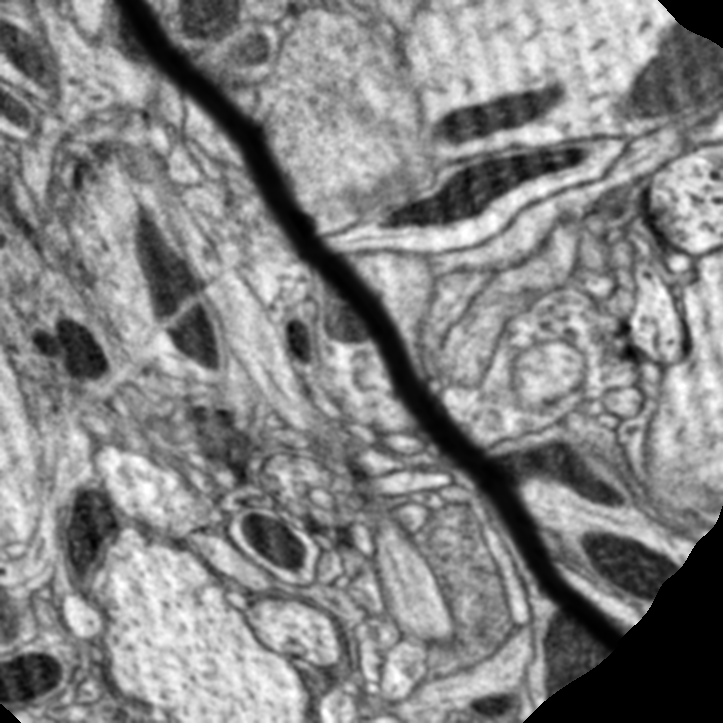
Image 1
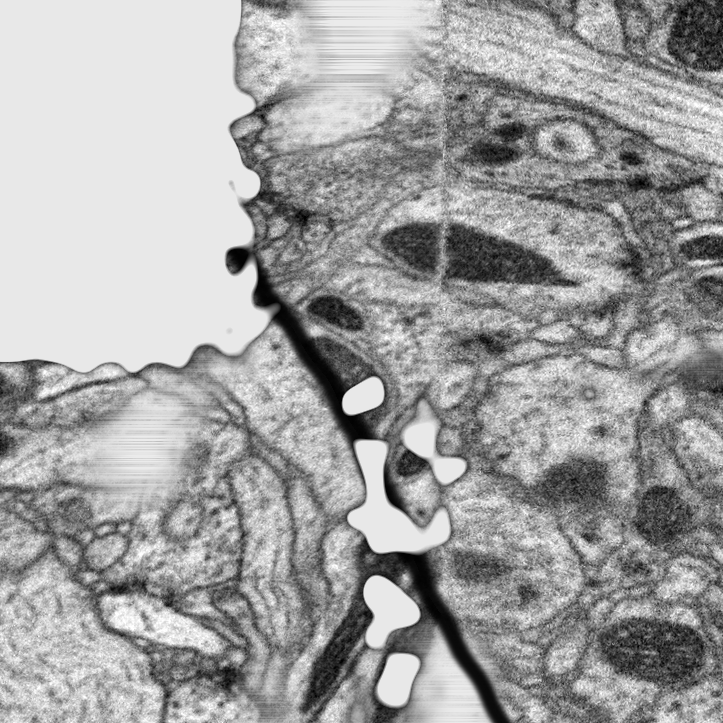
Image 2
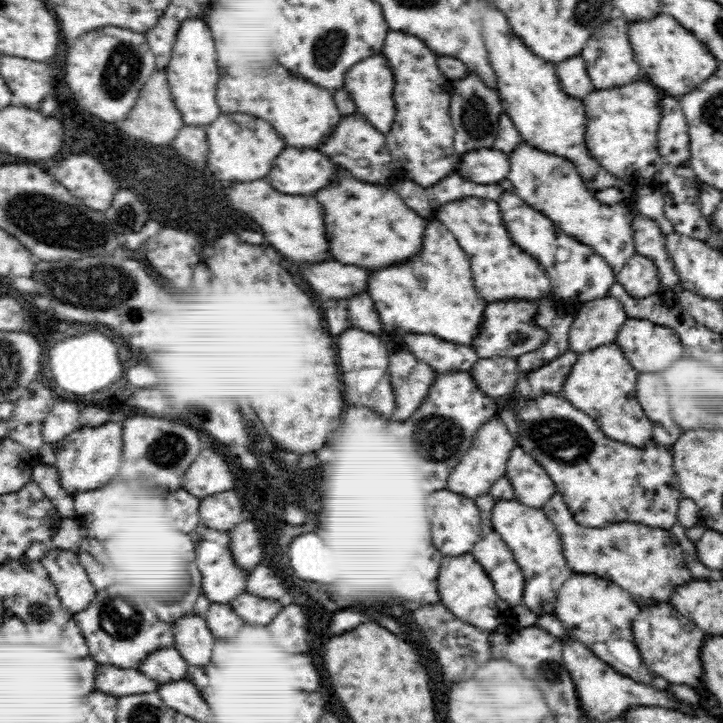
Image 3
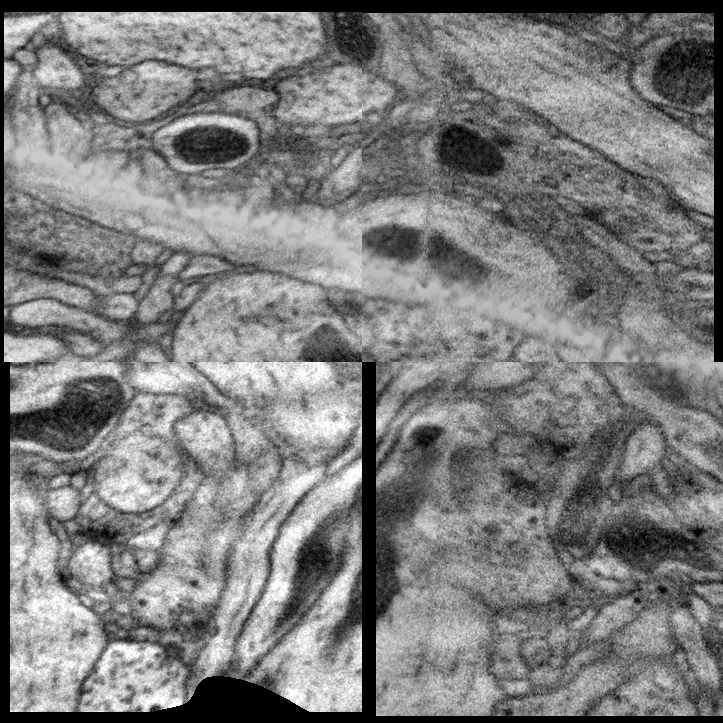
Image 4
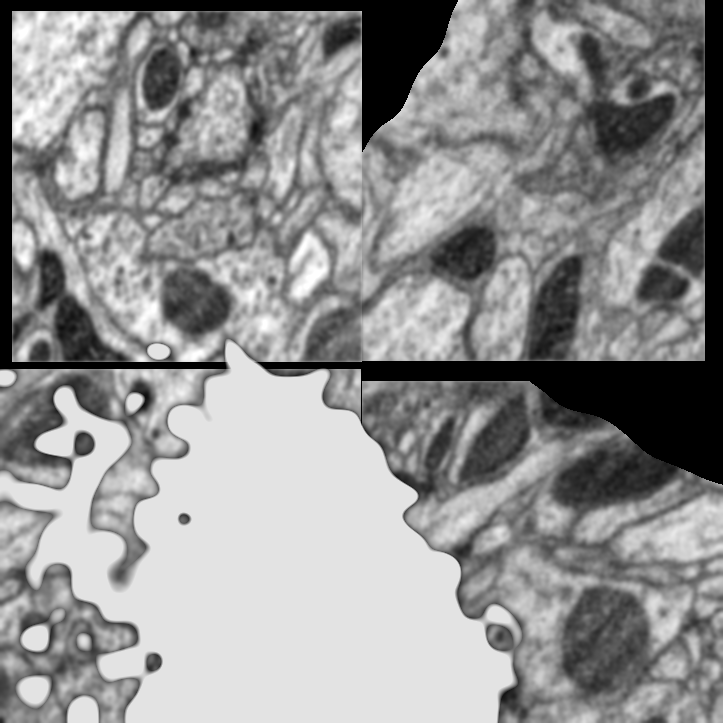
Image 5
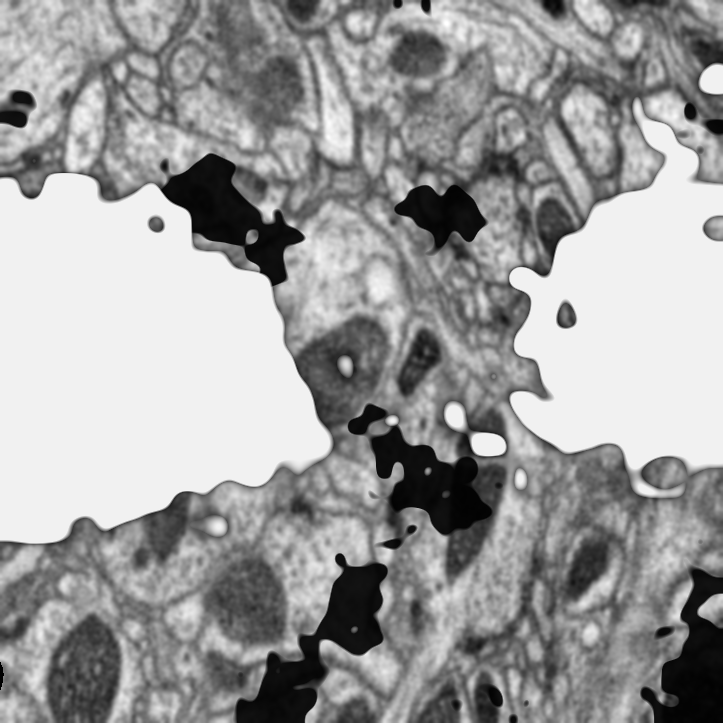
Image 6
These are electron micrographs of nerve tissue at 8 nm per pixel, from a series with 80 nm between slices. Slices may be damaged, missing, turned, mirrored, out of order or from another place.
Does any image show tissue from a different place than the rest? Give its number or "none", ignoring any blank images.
3

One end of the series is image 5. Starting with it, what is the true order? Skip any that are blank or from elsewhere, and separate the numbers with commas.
5, 6, 2, 1, 4

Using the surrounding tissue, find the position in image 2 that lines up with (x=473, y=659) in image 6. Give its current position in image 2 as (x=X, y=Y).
(x=653, y=260)

